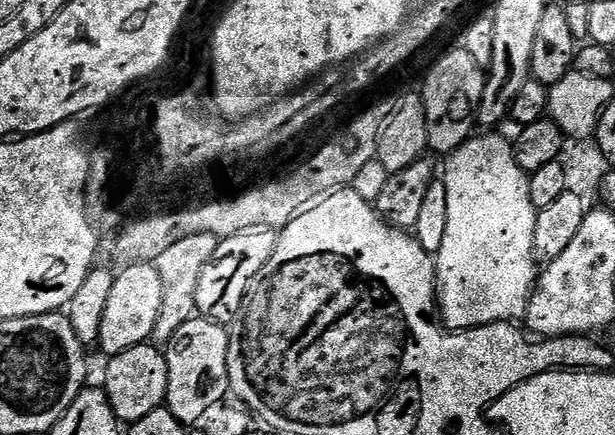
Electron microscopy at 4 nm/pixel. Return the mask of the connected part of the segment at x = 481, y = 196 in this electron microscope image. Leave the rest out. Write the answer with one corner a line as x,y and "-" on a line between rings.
496,131
485,133
488,133
485,137
469,137
465,145
447,154
448,166
442,169
447,204
446,239
442,239
442,247
434,254
436,291
439,316
453,331
477,329
499,321
512,323
523,318
538,280
538,254
534,243
538,211
530,199
529,174
516,161
511,140
499,137

